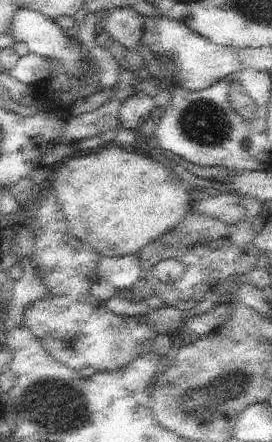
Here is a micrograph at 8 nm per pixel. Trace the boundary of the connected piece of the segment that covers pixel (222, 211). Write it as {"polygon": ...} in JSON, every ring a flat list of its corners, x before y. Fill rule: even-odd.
{"polygon":[[220,192,212,193,212,197,208,197,202,201,195,201,191,205,194,212,204,213,224,221,224,223,238,223,246,219,246,207,244,201,240,197,236,197,234,193]]}

